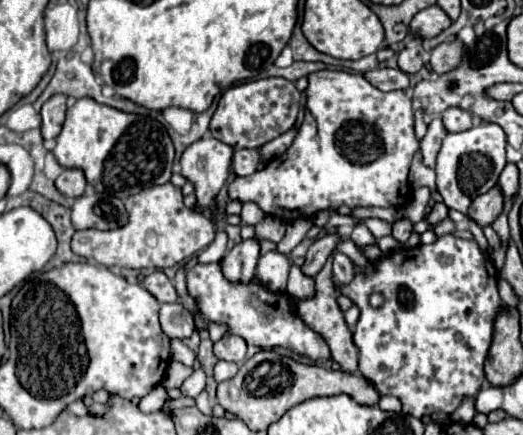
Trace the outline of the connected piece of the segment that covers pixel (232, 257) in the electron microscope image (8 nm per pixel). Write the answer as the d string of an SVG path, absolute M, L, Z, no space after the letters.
M255 237L241 241L233 249L229 249L223 257L223 273L227 275L227 279L249 283L255 275L259 251L261 251L261 243Z

